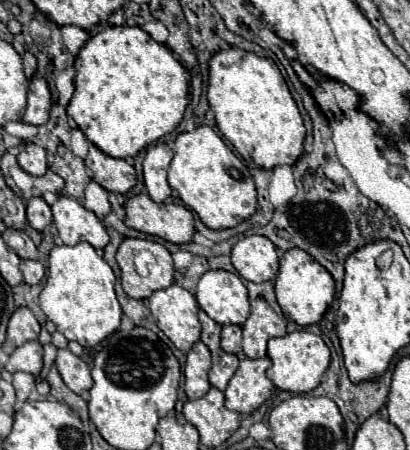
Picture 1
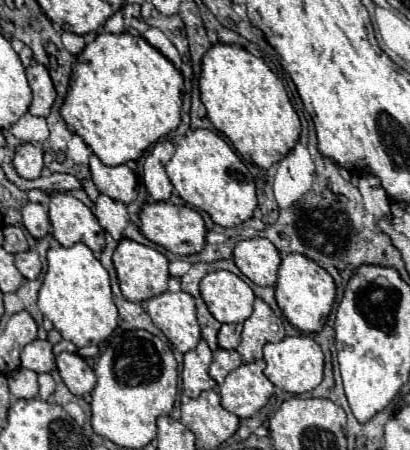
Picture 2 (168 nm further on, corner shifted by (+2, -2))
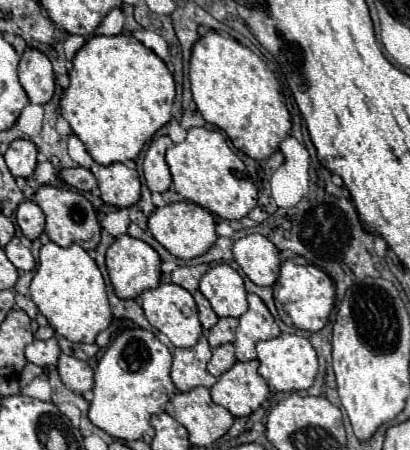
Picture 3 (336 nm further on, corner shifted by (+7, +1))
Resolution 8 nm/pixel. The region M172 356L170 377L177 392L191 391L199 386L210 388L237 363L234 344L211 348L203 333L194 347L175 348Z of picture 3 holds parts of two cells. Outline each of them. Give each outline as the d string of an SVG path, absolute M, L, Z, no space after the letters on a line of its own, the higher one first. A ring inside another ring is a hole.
M203 333L194 347L175 348L172 356L170 377L177 392L191 391L199 386L210 388L217 382L218 378L213 378L206 368L211 360L212 348Z
M226 343L219 347L212 348L211 360L207 363L207 371L213 375L213 378L218 378L228 371L237 363L235 358L235 346L232 343Z

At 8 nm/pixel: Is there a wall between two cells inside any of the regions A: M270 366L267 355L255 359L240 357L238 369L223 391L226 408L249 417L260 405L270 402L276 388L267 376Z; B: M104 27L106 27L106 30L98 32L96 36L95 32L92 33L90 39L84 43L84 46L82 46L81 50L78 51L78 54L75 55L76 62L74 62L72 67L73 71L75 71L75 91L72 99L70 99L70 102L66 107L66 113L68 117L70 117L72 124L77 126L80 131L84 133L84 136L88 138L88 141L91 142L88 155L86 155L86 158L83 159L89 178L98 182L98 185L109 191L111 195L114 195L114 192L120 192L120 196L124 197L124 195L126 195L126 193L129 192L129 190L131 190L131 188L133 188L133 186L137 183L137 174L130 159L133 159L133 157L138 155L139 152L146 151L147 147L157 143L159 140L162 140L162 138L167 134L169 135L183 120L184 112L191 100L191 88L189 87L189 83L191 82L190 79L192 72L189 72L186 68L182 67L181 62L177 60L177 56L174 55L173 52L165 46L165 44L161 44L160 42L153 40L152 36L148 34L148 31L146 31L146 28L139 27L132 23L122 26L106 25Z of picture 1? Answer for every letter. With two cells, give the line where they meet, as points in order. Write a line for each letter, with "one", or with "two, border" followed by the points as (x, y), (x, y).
A: one
B: two, border (91, 143), (113, 157), (122, 157), (129, 160)

